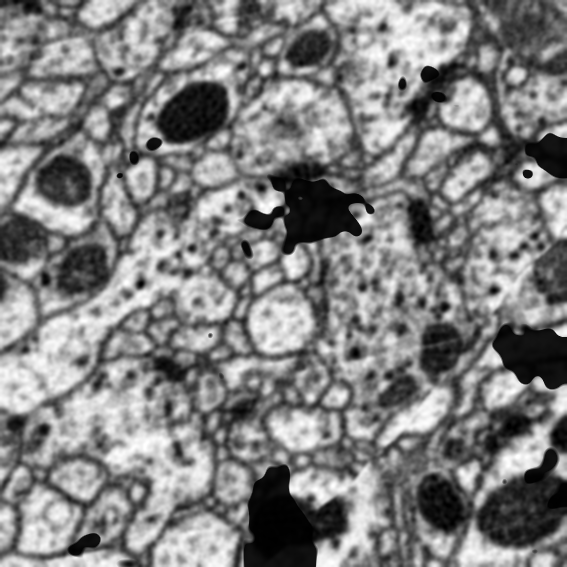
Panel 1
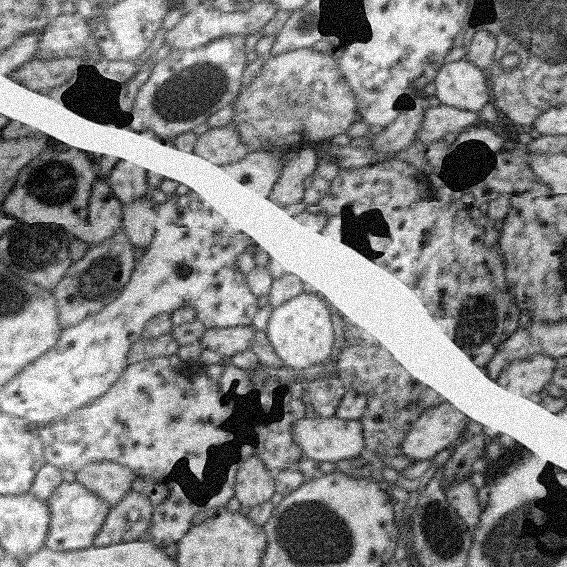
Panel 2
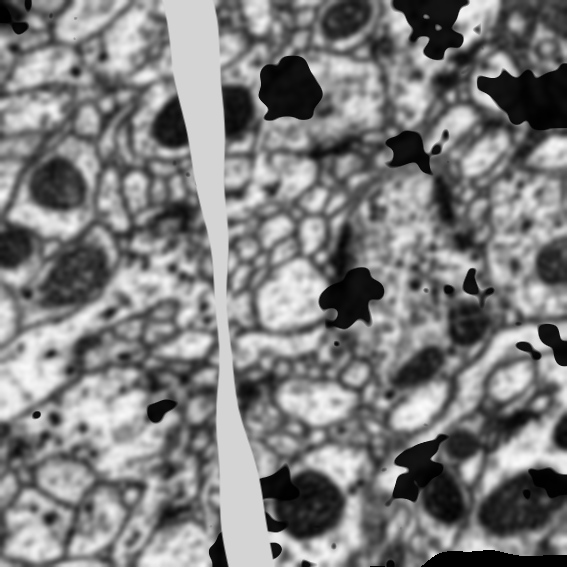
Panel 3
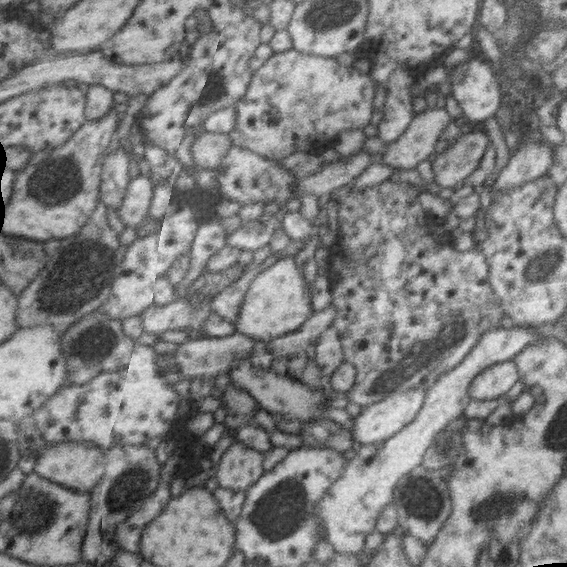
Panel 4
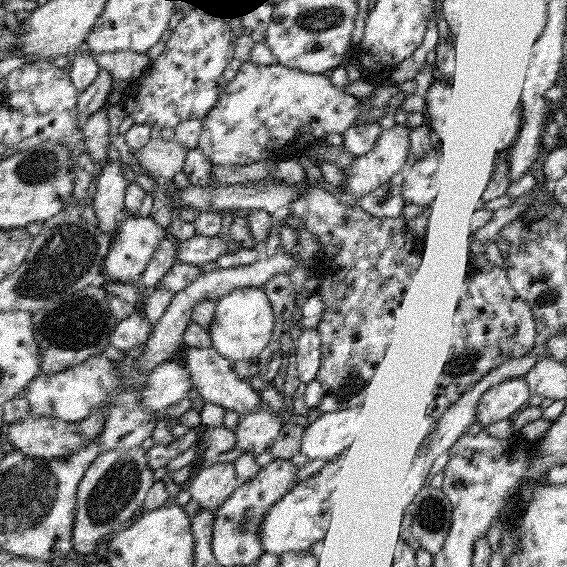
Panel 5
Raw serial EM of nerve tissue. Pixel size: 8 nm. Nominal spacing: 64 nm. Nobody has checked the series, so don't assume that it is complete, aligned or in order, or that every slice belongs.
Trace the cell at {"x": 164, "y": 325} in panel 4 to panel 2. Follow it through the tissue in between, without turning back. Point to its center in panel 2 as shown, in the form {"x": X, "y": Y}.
{"x": 228, "y": 342}

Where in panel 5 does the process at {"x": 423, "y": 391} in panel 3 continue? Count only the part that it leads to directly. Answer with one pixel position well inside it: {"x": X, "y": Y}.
{"x": 330, "y": 435}

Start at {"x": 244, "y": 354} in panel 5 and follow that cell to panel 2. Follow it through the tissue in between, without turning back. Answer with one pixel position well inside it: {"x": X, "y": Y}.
{"x": 302, "y": 334}

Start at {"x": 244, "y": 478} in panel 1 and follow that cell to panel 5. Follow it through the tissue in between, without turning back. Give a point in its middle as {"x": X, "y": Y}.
{"x": 213, "y": 487}

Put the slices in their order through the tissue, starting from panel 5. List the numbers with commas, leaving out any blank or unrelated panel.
5, 4, 3, 1, 2

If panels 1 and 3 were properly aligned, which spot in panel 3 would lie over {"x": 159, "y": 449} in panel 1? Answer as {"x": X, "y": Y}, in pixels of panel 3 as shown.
{"x": 151, "y": 456}

